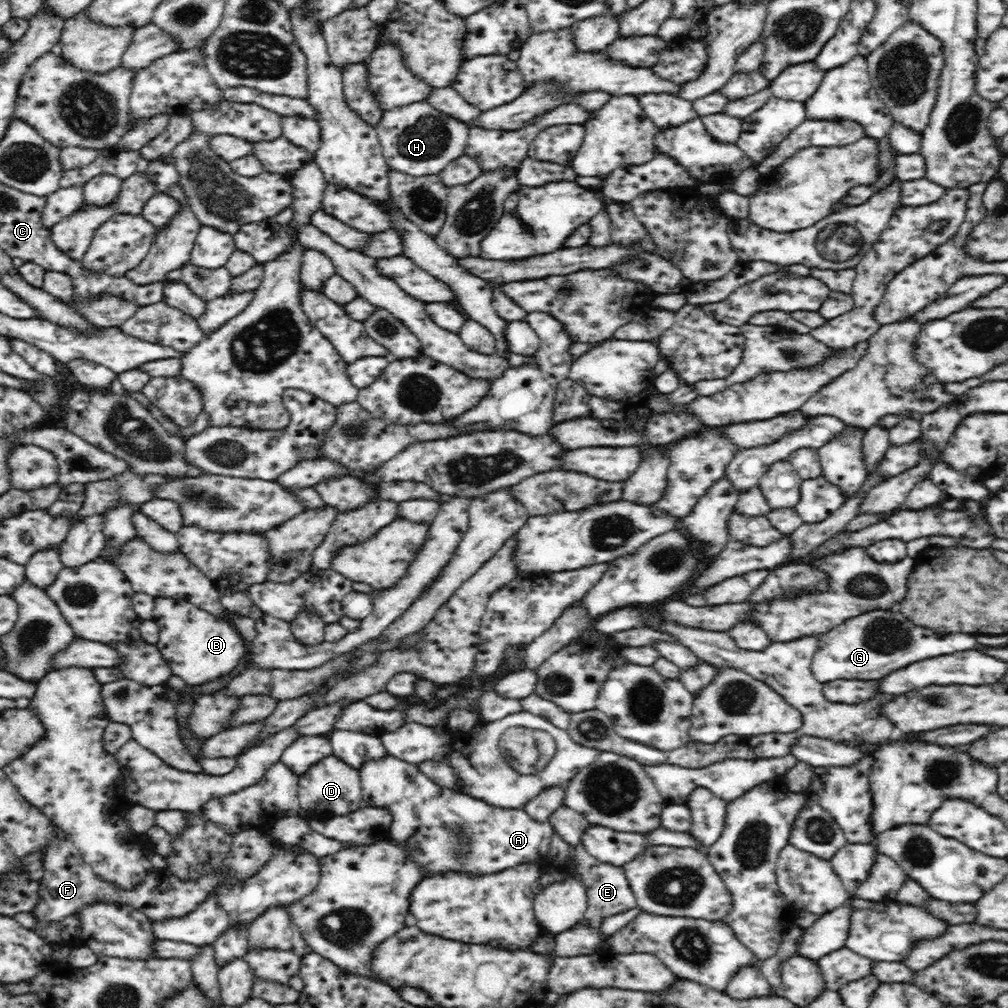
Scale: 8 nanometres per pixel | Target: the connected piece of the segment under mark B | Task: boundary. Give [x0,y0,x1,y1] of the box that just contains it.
[152,597,248,685]

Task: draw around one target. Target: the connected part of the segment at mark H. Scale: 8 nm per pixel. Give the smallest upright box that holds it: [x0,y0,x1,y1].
[376,101,470,176]

